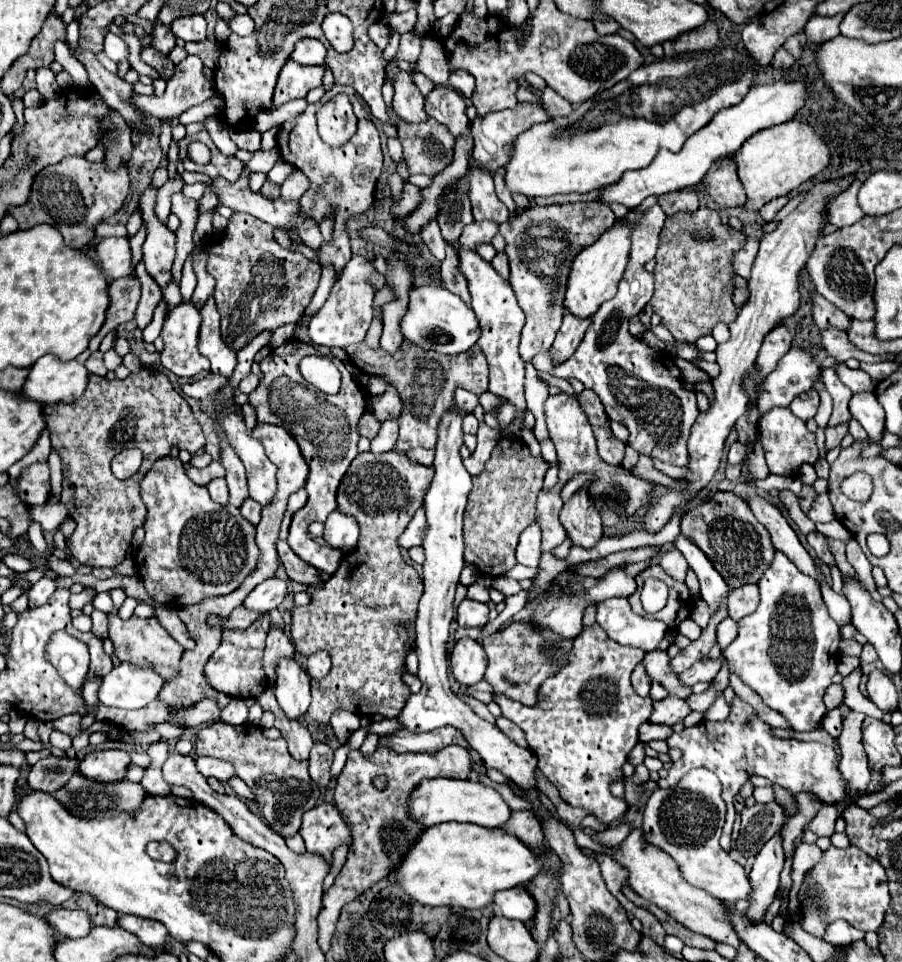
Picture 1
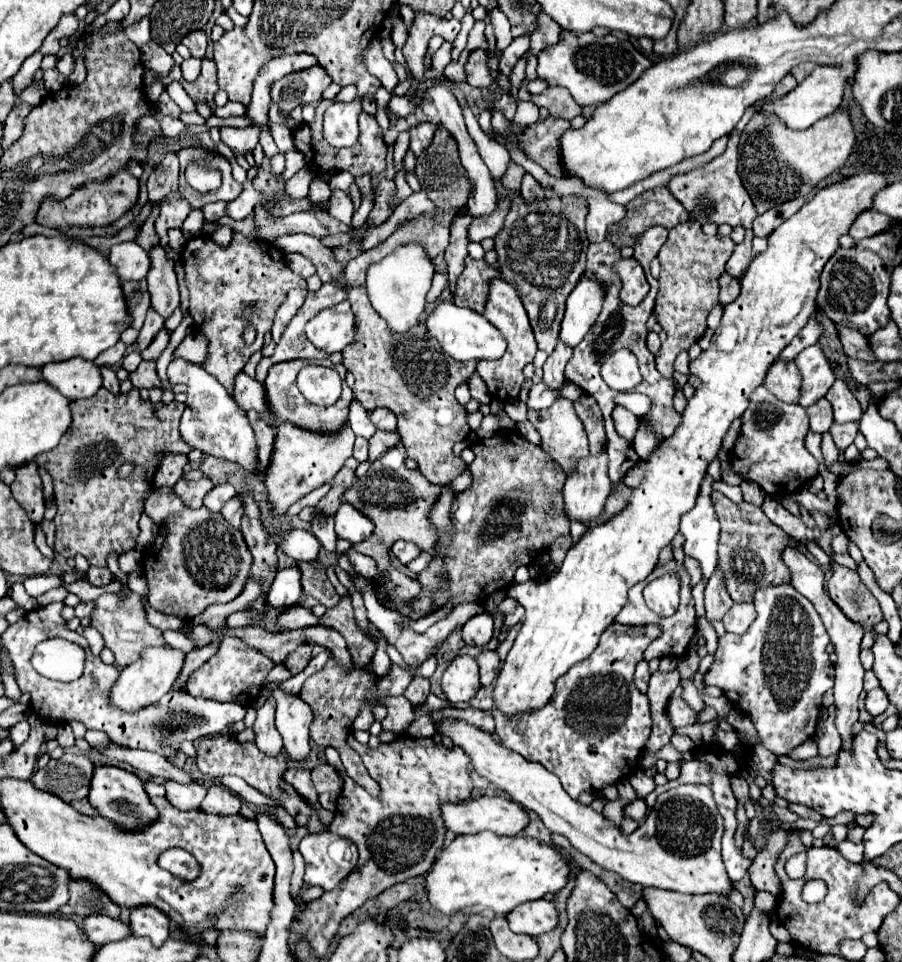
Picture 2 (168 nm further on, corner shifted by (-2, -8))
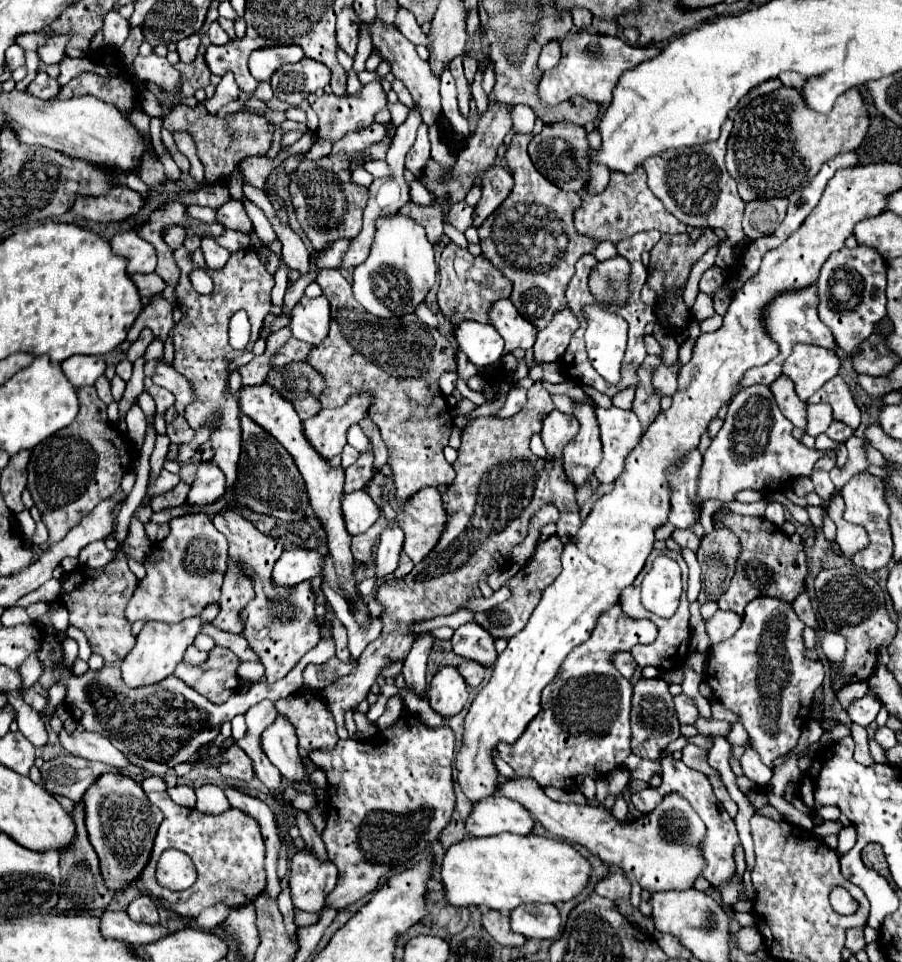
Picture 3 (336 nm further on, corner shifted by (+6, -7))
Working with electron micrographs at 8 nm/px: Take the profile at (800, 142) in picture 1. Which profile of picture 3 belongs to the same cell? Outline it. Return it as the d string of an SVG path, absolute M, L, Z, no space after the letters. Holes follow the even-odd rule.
M781 87L769 95L757 97L751 103L747 103L737 113L733 123L735 125L729 135L725 163L731 177L737 179L741 199L749 203L753 199L789 197L793 191L801 191L803 187L807 187L807 183L811 183L811 179L819 173L825 161L829 161L841 151L853 151L863 143L871 119L869 119L869 113L867 113L867 107L859 89L849 89L835 101L835 107L831 109L831 113L819 115L817 111L811 111L807 103L803 103L803 93L799 89Z

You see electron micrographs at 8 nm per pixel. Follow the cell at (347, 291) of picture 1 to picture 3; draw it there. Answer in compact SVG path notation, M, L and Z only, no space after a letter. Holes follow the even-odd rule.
M321 295L317 299L301 297L301 301L291 311L291 333L293 337L319 345L329 333L329 303Z

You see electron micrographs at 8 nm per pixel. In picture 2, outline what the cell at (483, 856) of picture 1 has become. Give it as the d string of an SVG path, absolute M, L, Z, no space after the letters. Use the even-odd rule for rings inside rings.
M479 832L479 834L463 834L457 836L453 842L445 844L435 858L435 864L427 872L425 890L431 906L443 914L481 914L487 918L505 916L517 904L527 900L537 900L547 894L559 892L569 876L567 862L559 856L559 852L547 844L541 844L529 836L499 836L493 832Z

